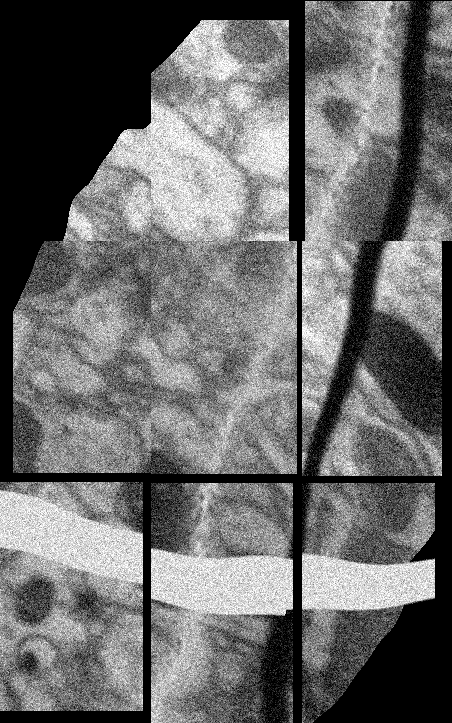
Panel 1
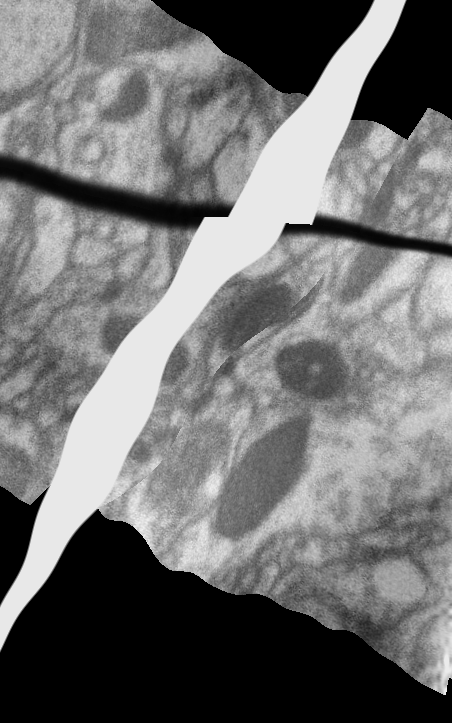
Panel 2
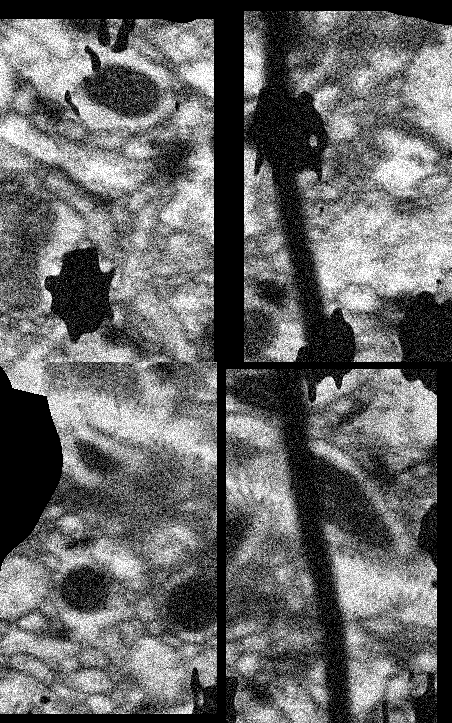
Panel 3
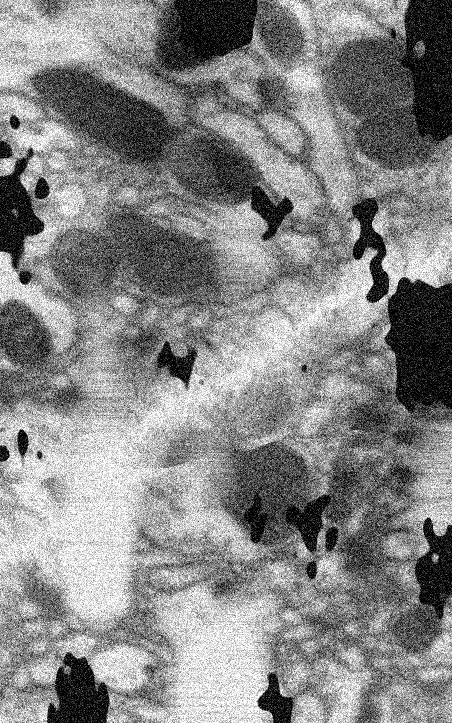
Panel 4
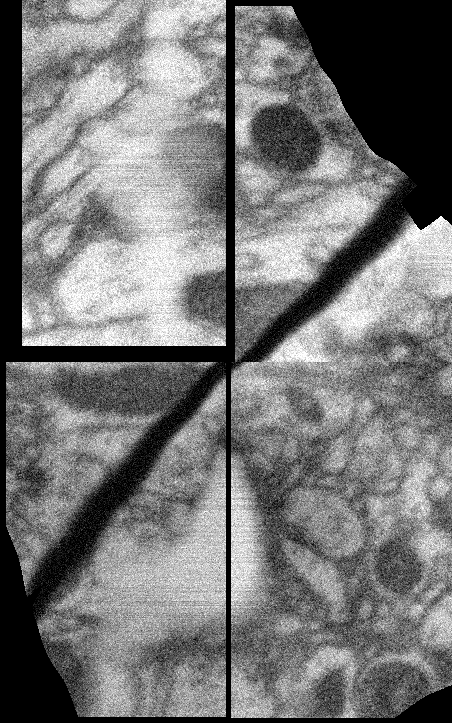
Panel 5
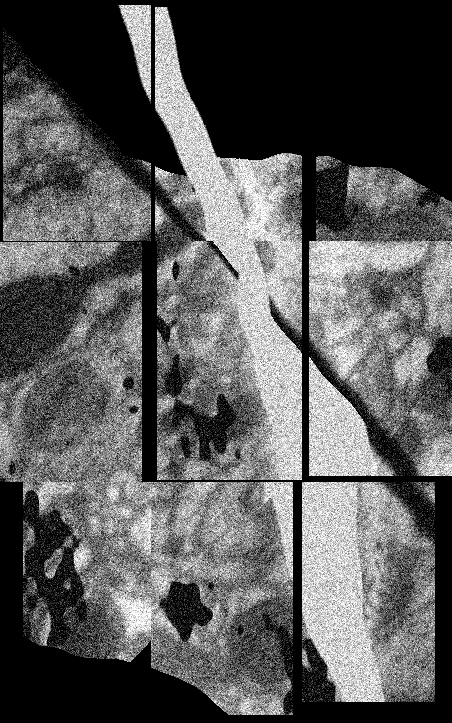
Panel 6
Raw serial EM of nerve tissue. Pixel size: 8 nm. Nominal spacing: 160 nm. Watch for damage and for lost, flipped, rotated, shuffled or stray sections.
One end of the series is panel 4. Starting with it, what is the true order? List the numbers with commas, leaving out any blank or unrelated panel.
4, 6, 1, 2, 3, 5

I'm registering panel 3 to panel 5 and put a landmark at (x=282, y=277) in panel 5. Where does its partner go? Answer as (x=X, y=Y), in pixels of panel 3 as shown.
(x=181, y=479)

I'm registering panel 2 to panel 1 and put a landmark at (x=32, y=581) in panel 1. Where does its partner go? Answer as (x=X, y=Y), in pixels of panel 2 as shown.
(x=38, y=152)

